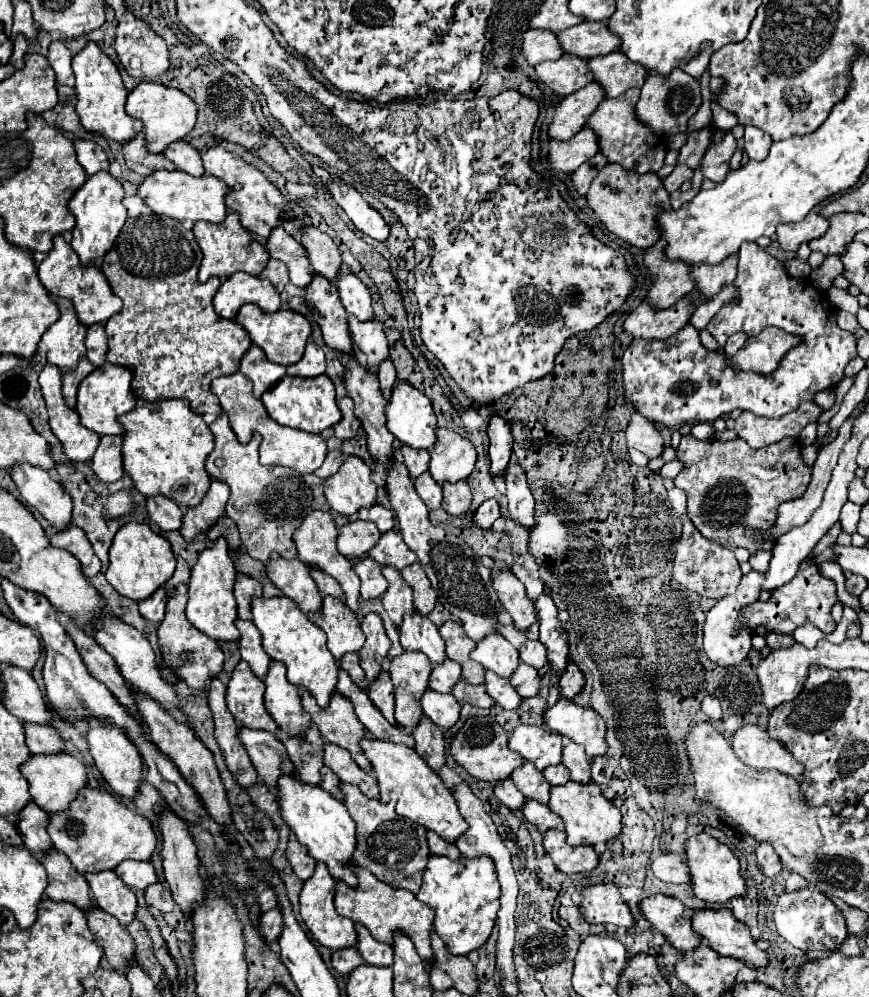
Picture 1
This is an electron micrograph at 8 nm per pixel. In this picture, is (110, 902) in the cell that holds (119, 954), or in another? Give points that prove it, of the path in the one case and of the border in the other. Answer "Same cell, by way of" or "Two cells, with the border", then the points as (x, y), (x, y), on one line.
Two cells, with the border (93, 903), (97, 903), (99, 908), (115, 916), (126, 927)

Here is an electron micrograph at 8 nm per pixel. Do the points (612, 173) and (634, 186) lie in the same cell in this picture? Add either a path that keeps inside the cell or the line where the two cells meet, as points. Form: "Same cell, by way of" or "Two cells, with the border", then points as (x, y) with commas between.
Same cell, by way of (615, 184)

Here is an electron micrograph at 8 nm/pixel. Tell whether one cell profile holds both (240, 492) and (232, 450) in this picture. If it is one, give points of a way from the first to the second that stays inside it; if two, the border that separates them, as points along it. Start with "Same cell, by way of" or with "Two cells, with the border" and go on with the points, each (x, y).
Same cell, by way of (236, 491)

